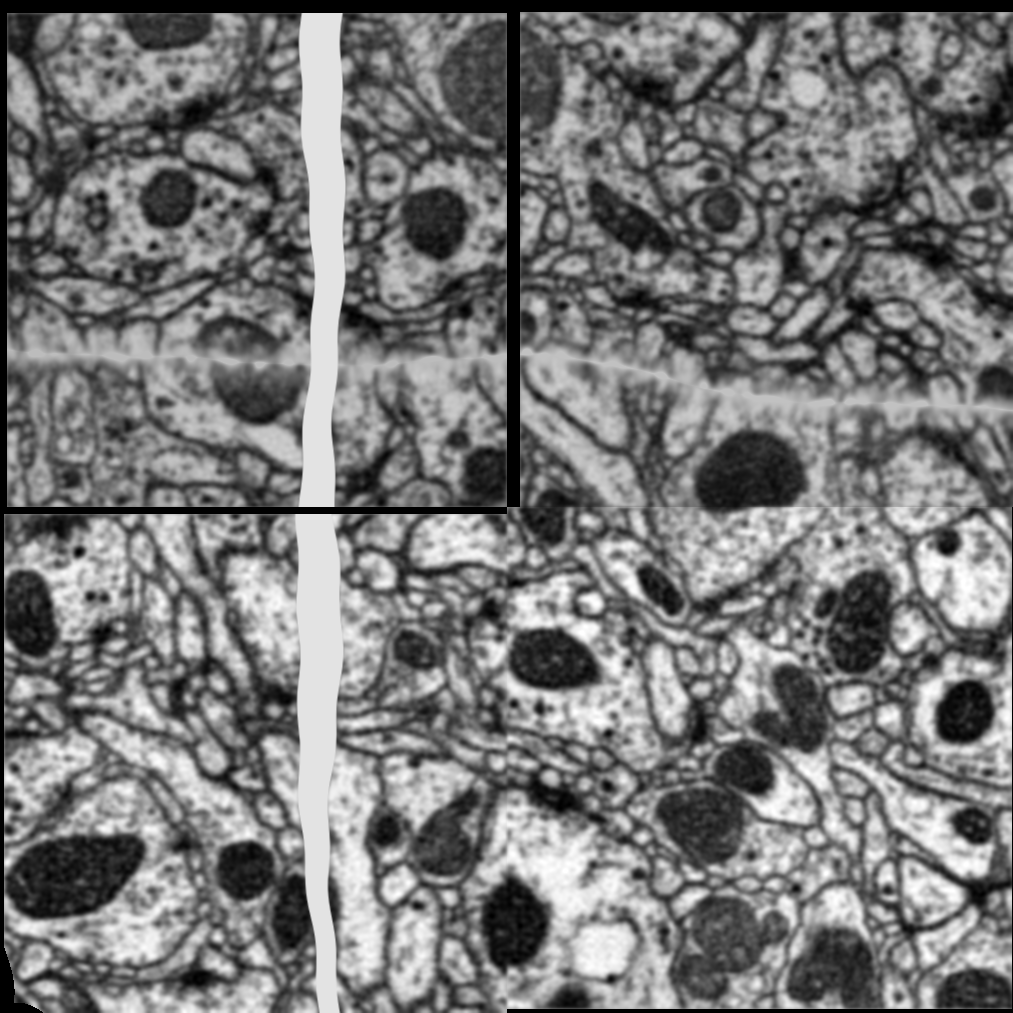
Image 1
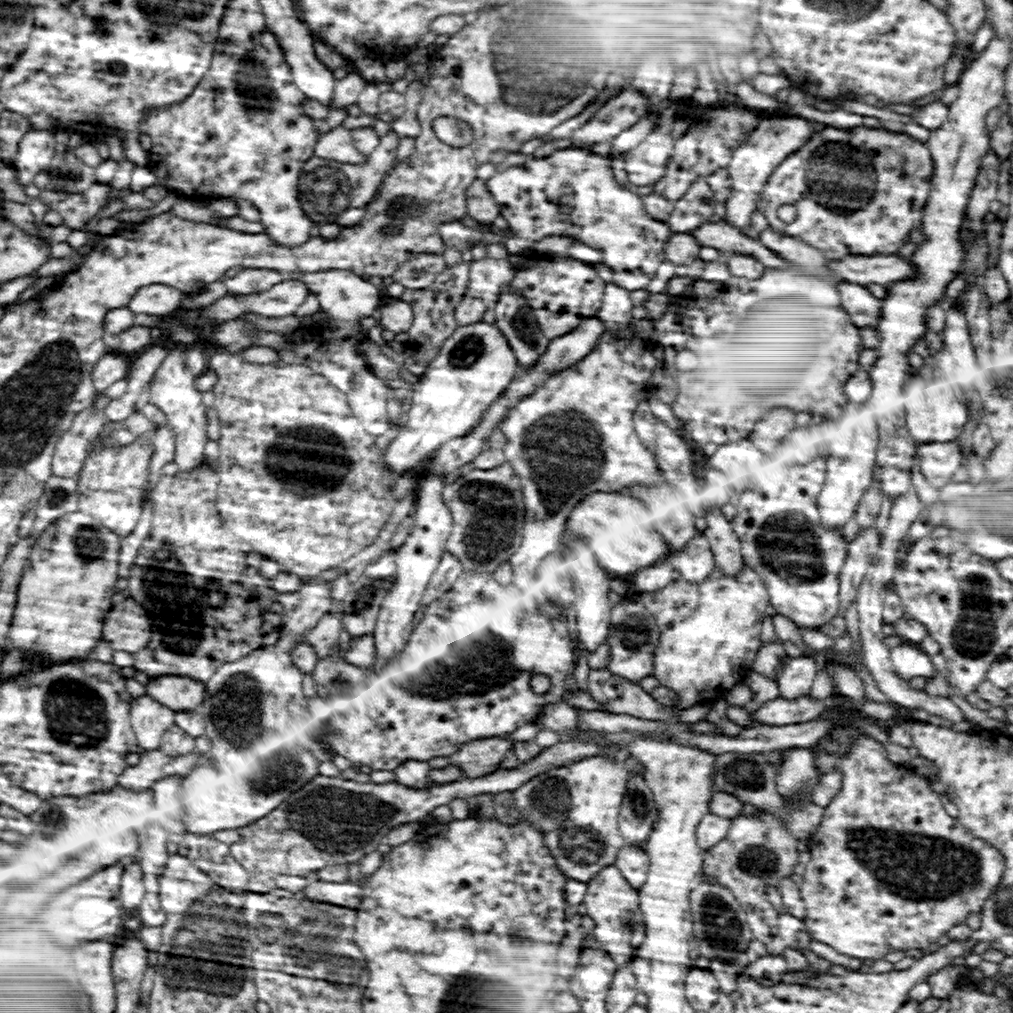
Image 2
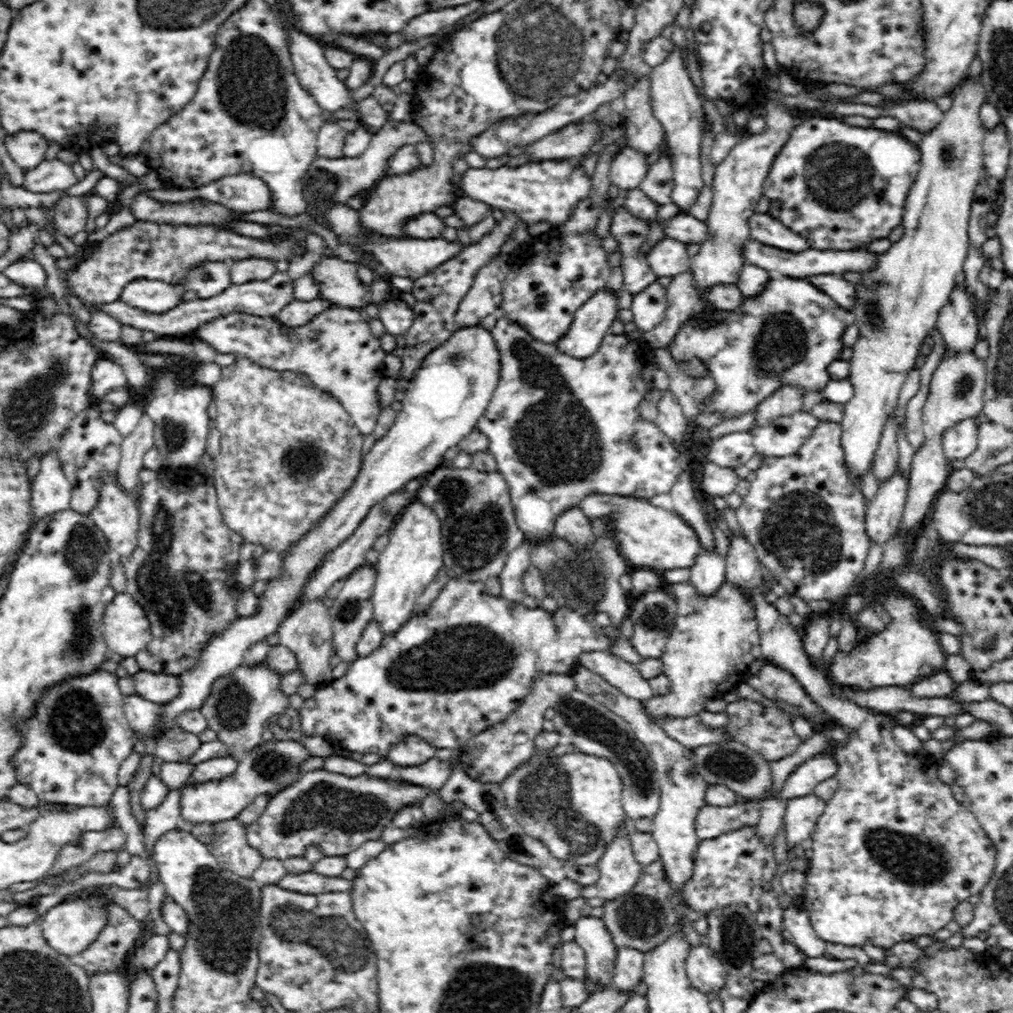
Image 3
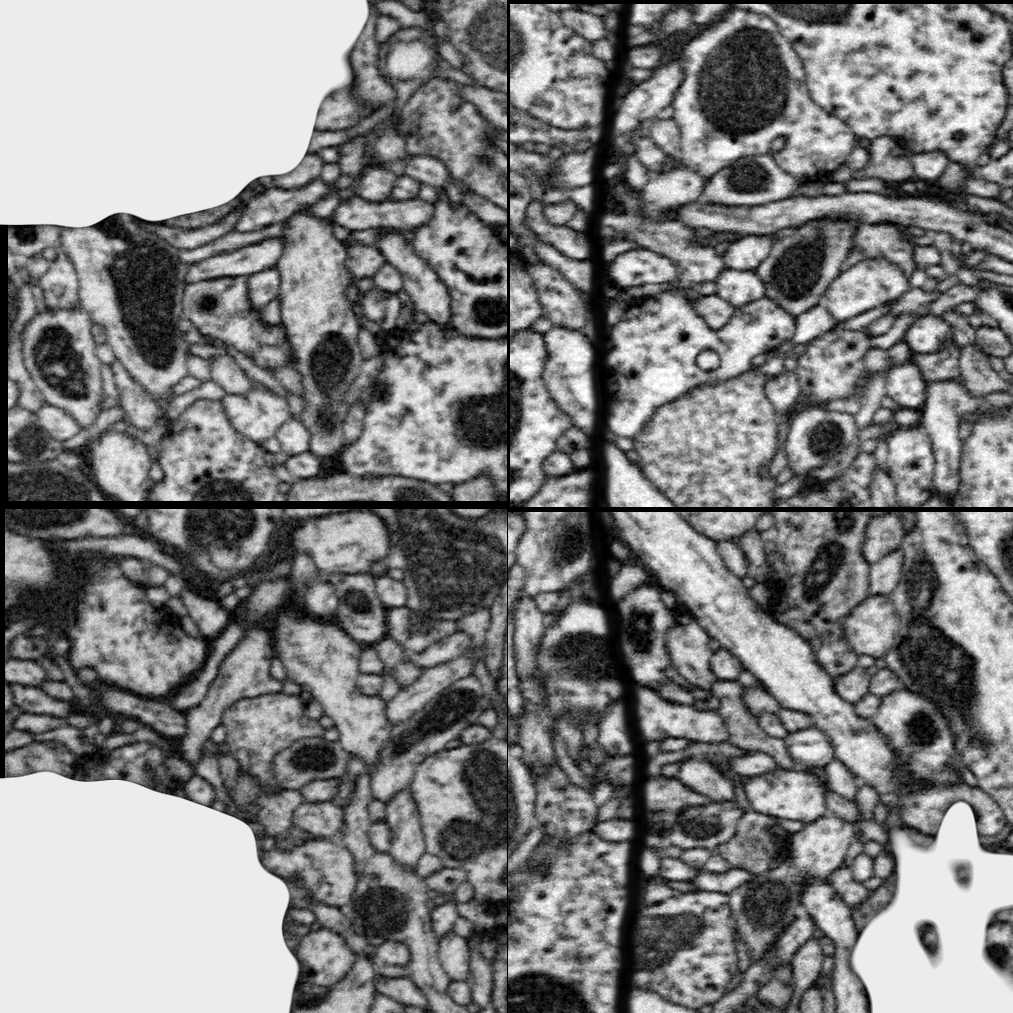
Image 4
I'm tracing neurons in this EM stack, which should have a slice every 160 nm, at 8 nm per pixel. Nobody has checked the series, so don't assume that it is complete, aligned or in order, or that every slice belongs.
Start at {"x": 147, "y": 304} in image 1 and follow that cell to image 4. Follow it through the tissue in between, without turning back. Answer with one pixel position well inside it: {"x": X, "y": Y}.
{"x": 274, "y": 206}

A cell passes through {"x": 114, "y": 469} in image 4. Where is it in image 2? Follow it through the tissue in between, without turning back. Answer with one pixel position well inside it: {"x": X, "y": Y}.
{"x": 865, "y": 544}

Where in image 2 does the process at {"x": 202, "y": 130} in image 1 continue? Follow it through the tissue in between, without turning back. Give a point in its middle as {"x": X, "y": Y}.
{"x": 748, "y": 170}

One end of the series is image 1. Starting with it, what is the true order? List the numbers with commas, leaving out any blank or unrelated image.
1, 2, 3, 4

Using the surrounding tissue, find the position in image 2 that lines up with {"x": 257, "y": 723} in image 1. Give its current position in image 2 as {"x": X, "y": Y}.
{"x": 740, "y": 719}

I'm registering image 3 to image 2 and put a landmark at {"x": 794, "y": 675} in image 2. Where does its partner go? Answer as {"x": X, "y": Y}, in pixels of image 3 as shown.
{"x": 801, "y": 672}

